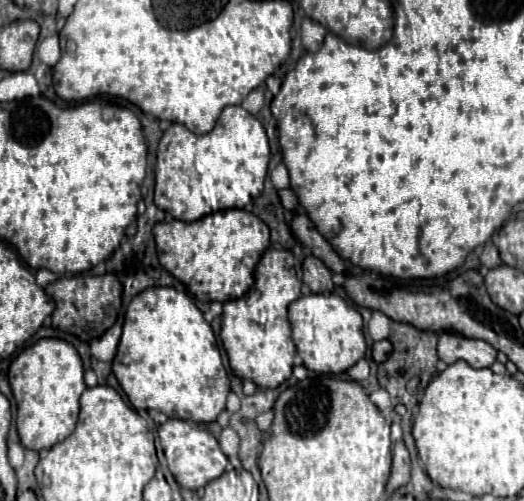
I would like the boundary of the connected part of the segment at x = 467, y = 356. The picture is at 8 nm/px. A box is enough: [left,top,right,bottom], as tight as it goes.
[437,333,497,369]

